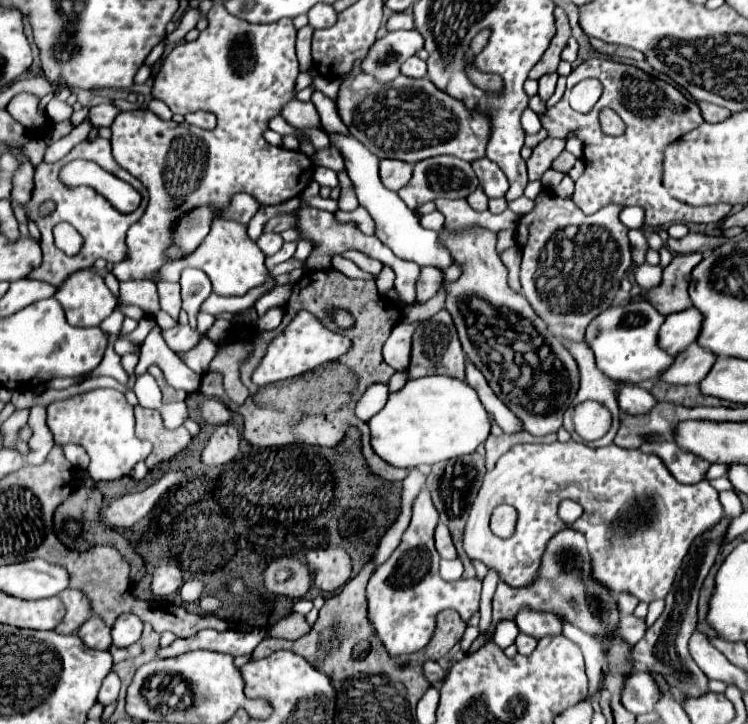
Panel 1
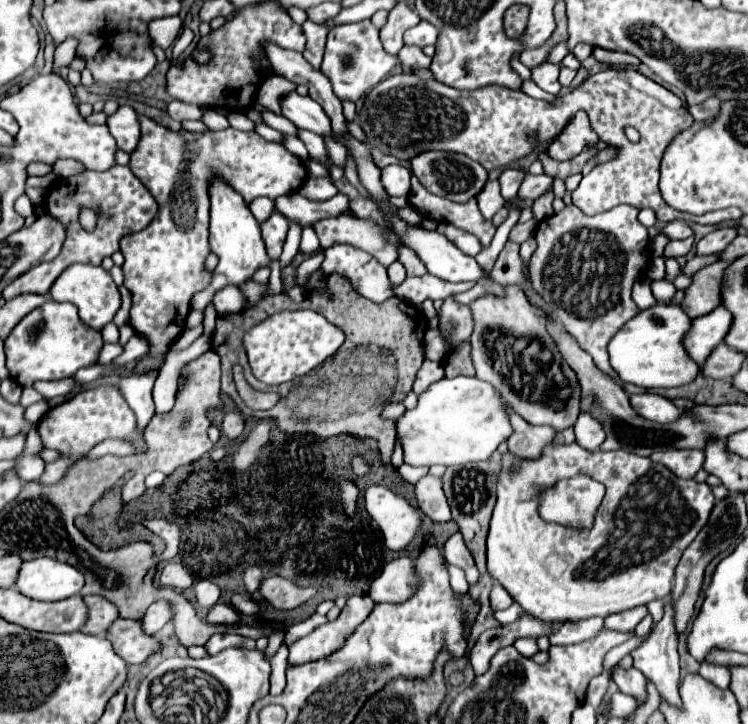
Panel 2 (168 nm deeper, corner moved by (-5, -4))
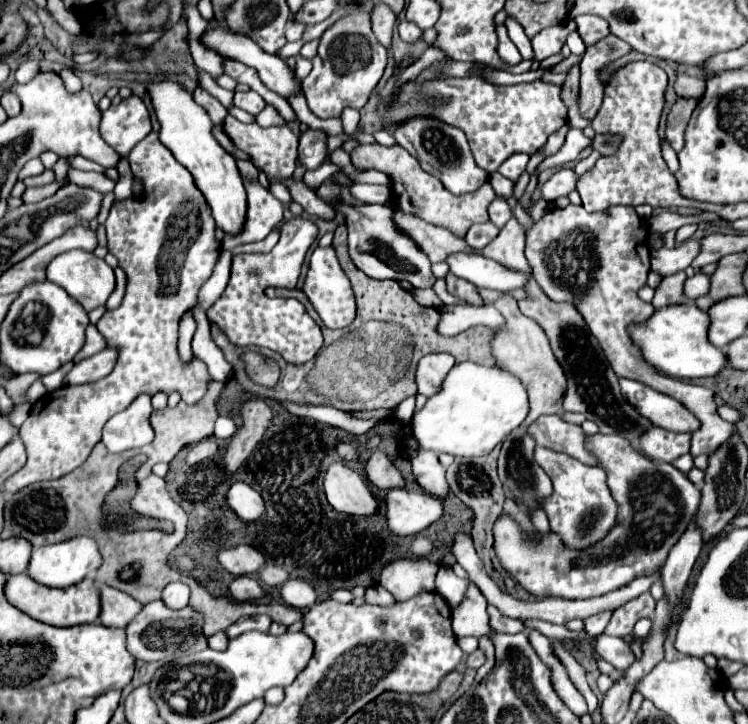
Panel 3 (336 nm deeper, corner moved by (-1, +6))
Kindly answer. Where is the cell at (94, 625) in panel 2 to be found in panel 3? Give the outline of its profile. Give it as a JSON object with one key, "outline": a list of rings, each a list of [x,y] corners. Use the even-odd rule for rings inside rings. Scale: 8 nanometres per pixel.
{"outline":[[[100,586],[100,616],[98,622],[108,628],[124,628],[138,612],[140,602],[136,602],[132,596],[110,588]]]}

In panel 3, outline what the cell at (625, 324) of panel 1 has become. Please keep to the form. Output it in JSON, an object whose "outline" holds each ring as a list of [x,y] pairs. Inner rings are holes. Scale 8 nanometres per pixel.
{"outline":[[[688,302],[656,308],[648,320],[628,326],[628,334],[632,344],[642,352],[644,360],[658,372],[672,378],[702,378],[714,376],[724,366],[728,366],[724,350],[714,348],[706,340],[708,324],[708,314],[698,310],[692,302]]]}

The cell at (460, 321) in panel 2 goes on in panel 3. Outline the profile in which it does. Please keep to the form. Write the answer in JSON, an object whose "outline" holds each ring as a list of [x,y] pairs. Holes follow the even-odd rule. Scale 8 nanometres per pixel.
{"outline":[[[446,274],[446,284],[448,284],[448,292],[468,304],[482,304],[482,298],[476,292],[476,286],[472,286],[472,282],[456,278],[454,274]]]}

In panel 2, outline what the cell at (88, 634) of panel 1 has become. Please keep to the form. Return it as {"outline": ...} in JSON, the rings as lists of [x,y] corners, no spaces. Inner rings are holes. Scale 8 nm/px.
{"outline":[[[120,618],[112,624],[106,638],[126,664],[144,664],[154,652],[162,648],[162,642],[142,630],[140,620]]]}

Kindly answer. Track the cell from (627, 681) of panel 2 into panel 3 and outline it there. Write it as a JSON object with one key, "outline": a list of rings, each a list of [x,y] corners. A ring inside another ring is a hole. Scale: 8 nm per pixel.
{"outline":[[[602,634],[602,636],[598,636],[594,648],[600,654],[600,658],[604,658],[606,662],[610,662],[618,670],[626,670],[634,662],[634,654],[624,644],[622,638],[612,638],[612,636]]]}

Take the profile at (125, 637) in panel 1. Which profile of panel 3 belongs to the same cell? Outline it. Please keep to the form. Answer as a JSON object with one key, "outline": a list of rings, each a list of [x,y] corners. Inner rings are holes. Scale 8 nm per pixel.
{"outline":[[[174,582],[174,584],[168,584],[164,590],[162,590],[162,602],[172,608],[172,610],[180,610],[188,604],[188,596],[190,596],[190,590],[188,586],[184,586],[182,582]]]}

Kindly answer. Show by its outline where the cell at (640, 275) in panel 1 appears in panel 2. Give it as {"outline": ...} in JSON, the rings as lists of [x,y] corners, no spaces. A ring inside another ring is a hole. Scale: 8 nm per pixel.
{"outline":[[[658,280],[658,282],[652,282],[652,292],[654,292],[654,298],[658,300],[658,304],[670,304],[674,300],[676,288],[672,282]]]}

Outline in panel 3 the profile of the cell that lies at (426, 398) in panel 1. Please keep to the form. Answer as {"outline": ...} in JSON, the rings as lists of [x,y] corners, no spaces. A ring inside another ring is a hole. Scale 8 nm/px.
{"outline":[[[460,362],[452,366],[440,390],[414,414],[412,436],[420,450],[446,452],[452,456],[480,456],[488,454],[504,436],[518,428],[526,414],[526,390],[516,378],[502,374],[498,368]]]}

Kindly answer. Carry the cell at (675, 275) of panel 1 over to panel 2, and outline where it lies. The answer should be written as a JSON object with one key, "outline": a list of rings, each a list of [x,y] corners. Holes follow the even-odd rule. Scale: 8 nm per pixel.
{"outline":[[[718,260],[702,268],[692,278],[692,284],[686,288],[686,298],[680,304],[688,316],[698,318],[720,306],[720,282],[724,268],[728,268],[728,262]]]}

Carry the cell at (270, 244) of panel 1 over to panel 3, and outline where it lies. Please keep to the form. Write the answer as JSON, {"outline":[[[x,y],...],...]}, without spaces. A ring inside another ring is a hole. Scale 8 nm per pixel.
{"outline":[[[244,182],[244,186],[248,192],[248,226],[244,226],[244,234],[240,234],[240,238],[224,236],[224,250],[232,250],[238,244],[260,242],[284,220],[284,204],[278,198],[274,198],[264,186],[260,186],[258,182]]]}

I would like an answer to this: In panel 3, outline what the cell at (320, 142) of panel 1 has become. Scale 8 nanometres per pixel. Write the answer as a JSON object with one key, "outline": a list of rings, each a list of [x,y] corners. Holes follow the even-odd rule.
{"outline":[[[254,90],[234,92],[234,106],[256,116],[256,114],[260,114],[264,110],[264,98],[260,94],[256,94]]]}

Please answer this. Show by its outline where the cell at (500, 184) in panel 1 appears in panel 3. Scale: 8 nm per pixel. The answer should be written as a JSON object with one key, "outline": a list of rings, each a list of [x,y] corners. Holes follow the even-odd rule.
{"outline":[[[512,154],[506,162],[502,162],[502,166],[498,168],[498,172],[508,178],[508,180],[518,180],[518,176],[526,170],[526,162],[528,162],[528,154]]]}

